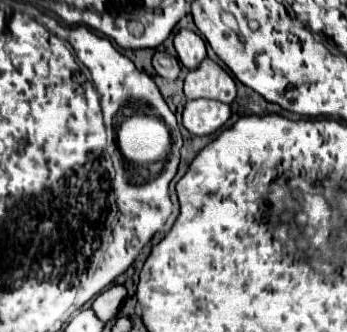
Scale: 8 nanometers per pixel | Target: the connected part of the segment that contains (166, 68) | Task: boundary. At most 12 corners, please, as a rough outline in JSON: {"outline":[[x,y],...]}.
{"outline":[[166,51],[152,59],[156,73],[166,81],[176,81],[180,63]]}

